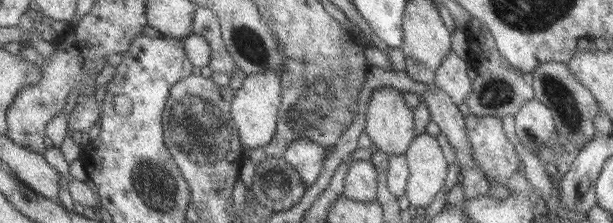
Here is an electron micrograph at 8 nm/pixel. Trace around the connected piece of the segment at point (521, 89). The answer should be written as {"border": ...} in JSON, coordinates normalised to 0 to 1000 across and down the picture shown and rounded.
{"border":[[[765,81],[757,130],[757,166],[763,211],[763,274],[775,318],[775,354],[768,372],[768,408],[755,462],[765,507],[778,525],[824,525],[838,520],[840,502],[860,453],[871,439],[866,390],[865,327],[850,327],[837,309],[808,220],[798,135],[775,81]]]}

